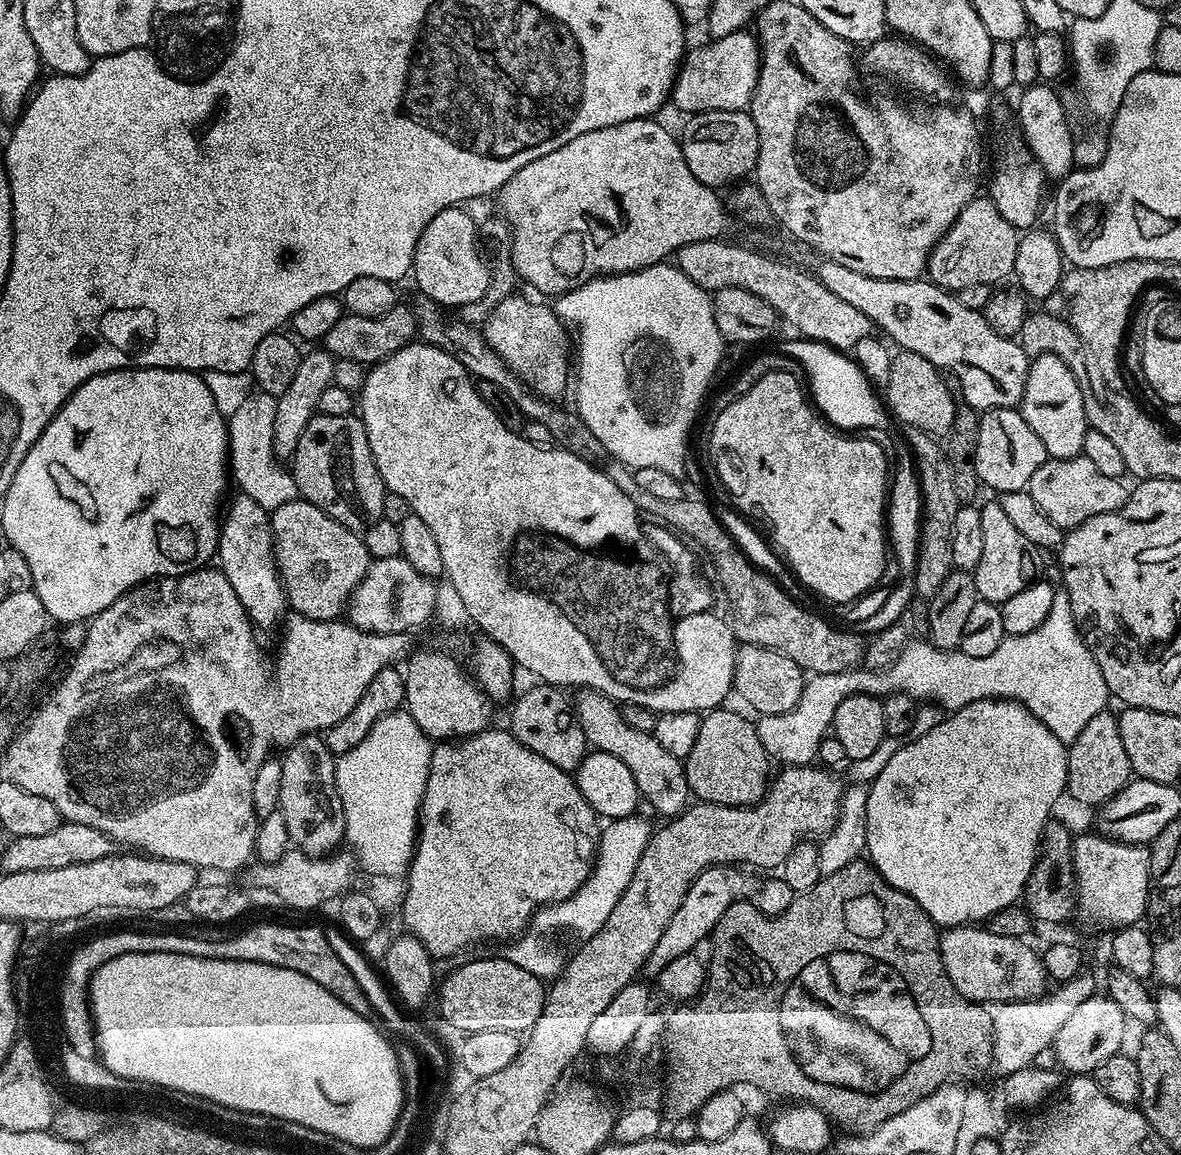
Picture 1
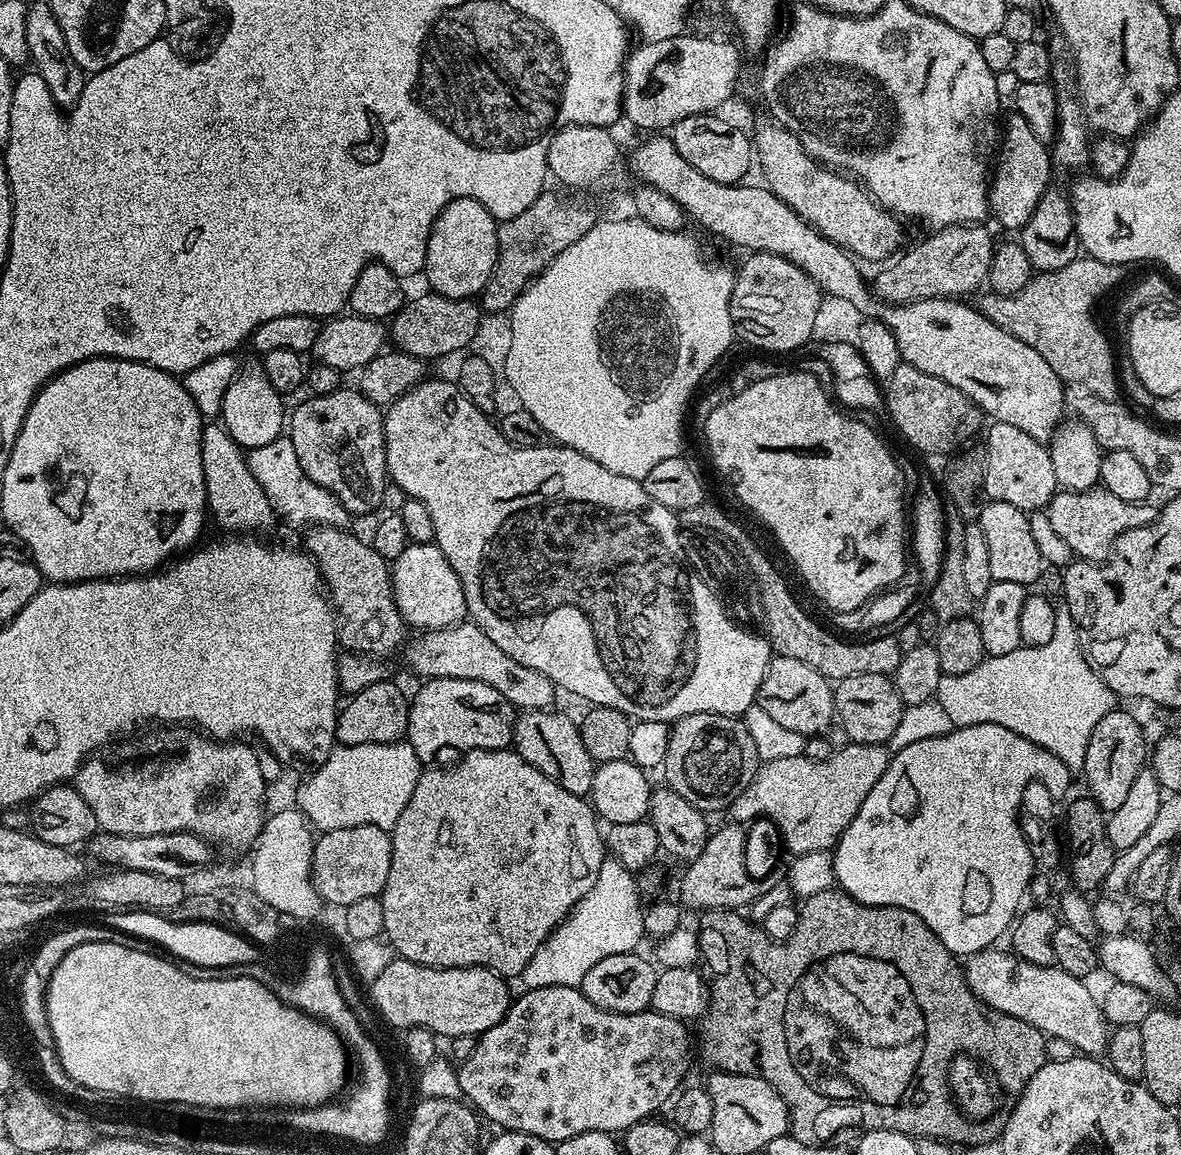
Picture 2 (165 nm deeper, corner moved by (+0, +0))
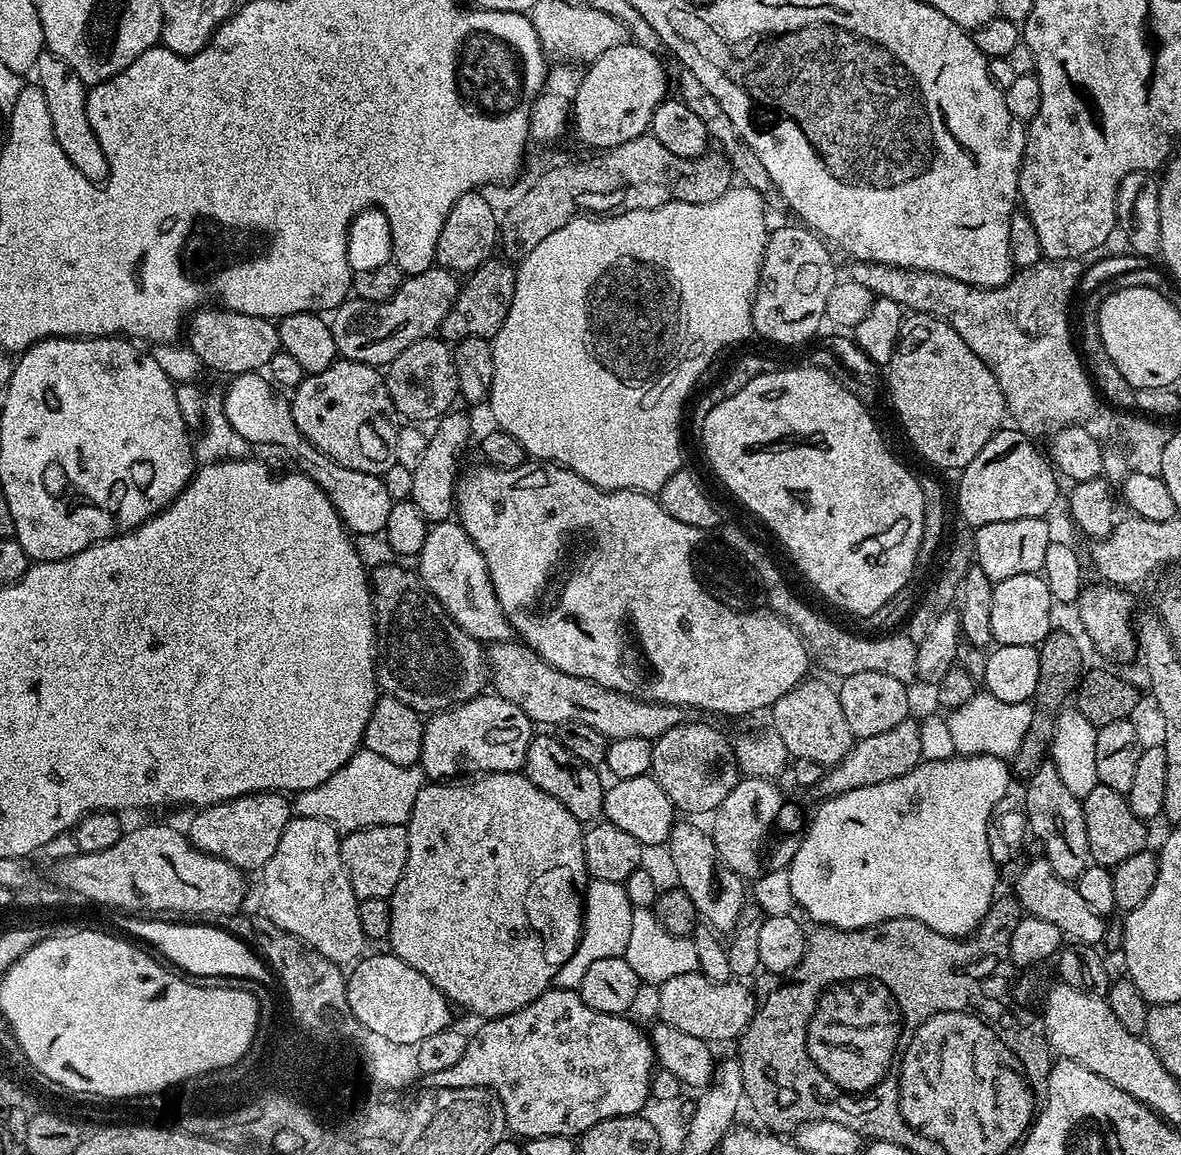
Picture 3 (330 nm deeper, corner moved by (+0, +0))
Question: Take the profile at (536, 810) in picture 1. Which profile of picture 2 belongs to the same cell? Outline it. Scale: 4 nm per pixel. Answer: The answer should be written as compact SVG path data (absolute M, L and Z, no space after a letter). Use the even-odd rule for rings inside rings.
M511 747L474 750L463 753L459 759L453 768L425 767L418 778L418 786L414 786L414 794L410 794L410 802L406 802L406 810L402 810L398 822L391 825L392 861L384 891L379 895L382 914L386 917L384 936L395 955L402 960L431 968L489 968L505 978L519 977L549 934L570 915L575 904L590 894L594 882L598 882L598 870L602 870L606 858L605 837L599 828L598 817L585 797L562 790L558 782L546 778L542 770L530 766L530 762Z

